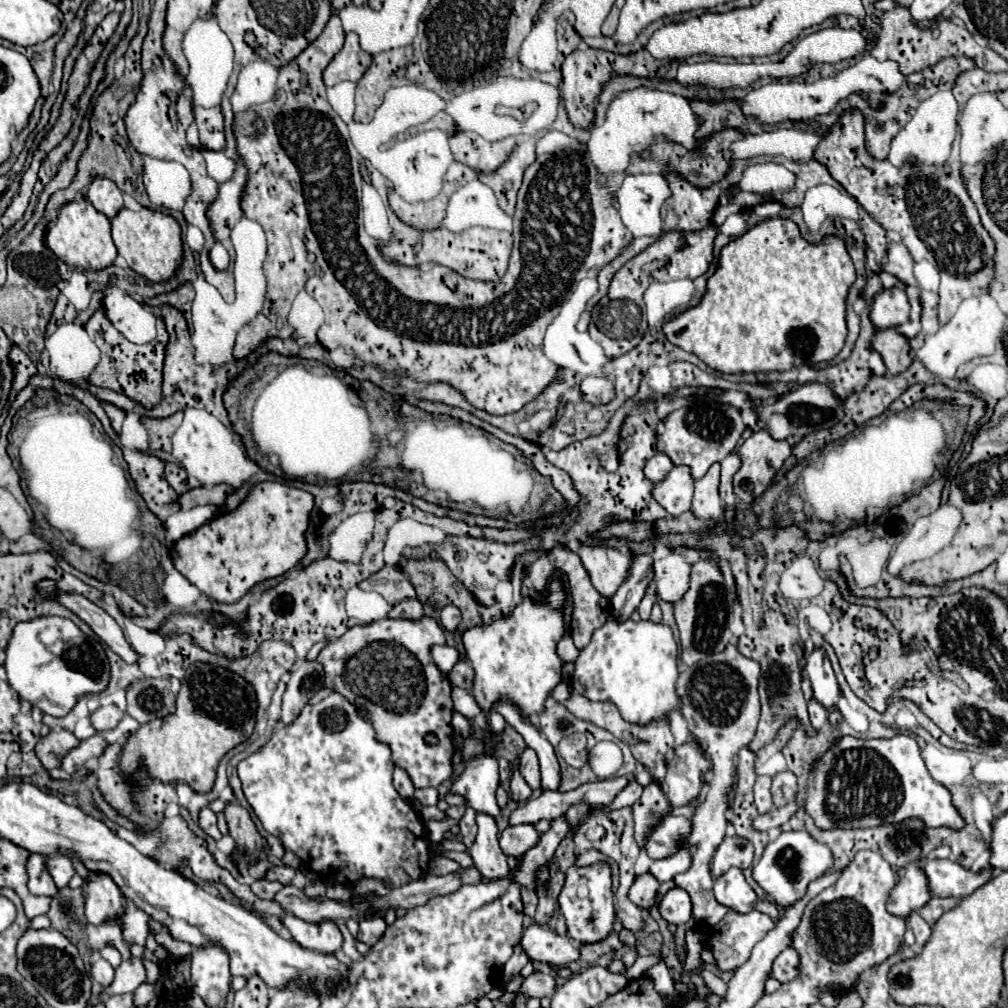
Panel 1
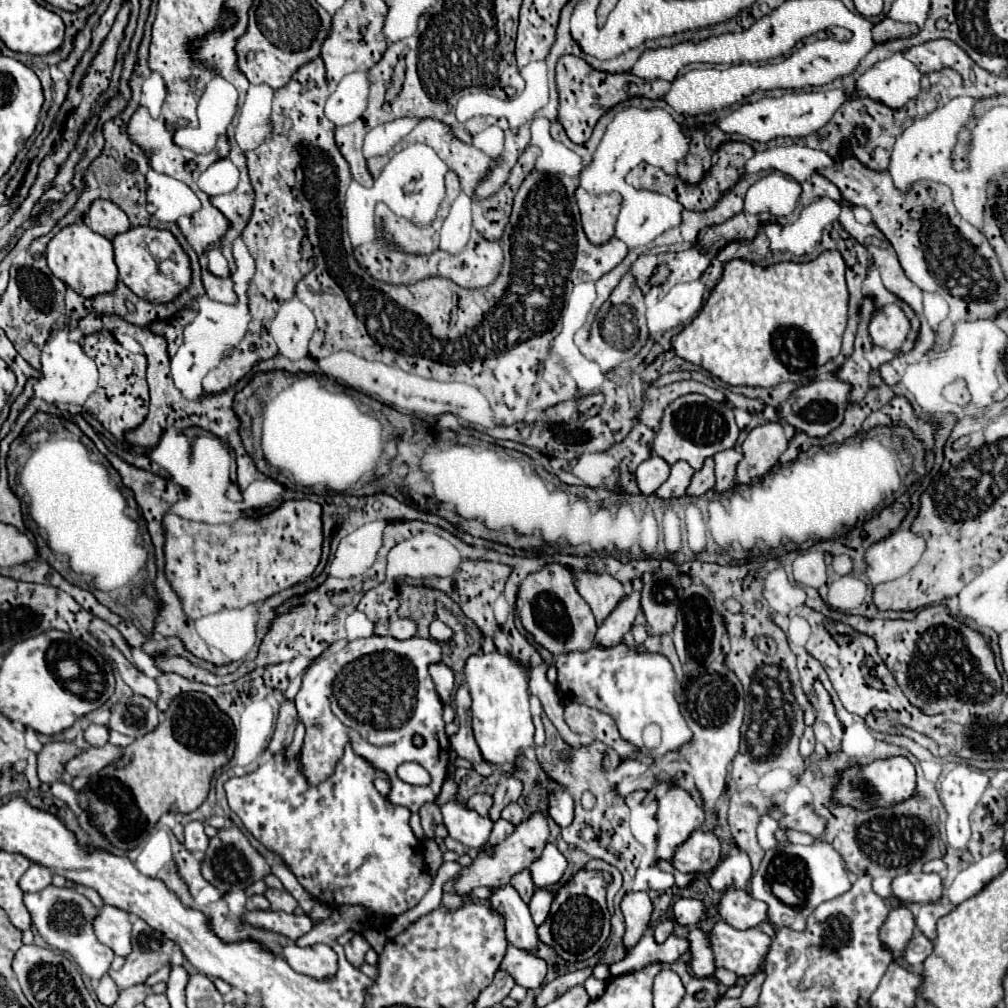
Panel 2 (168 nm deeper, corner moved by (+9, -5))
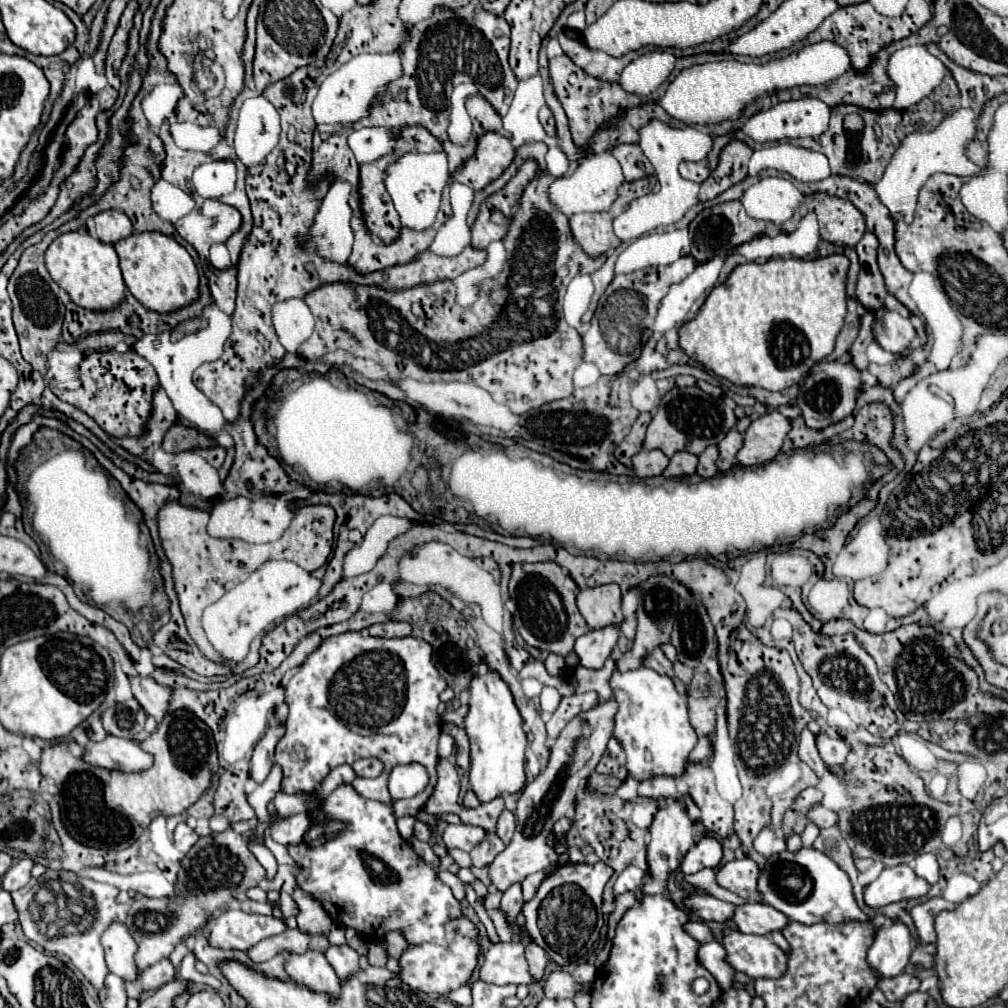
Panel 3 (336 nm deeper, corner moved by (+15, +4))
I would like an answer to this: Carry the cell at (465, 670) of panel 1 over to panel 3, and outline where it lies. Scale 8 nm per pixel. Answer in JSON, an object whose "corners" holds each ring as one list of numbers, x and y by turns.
{"corners":[[445,723,445,725,443,725,443,731,455,737,456,764,459,765,463,771,468,771,469,737,467,737,465,729,463,729,463,727,457,727,457,725,453,725,453,723]]}

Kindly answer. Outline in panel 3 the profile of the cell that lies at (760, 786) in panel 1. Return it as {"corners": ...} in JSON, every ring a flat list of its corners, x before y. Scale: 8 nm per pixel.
{"corners":[[765,827,757,839,753,841,755,851,759,851,765,857,771,857,773,853,781,853,785,851,785,839,775,839,775,831,771,827]]}

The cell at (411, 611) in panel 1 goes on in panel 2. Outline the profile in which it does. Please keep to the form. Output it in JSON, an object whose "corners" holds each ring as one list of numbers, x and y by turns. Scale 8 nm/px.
{"corners":[[399,616,389,618,387,624,377,624,375,626,375,634,379,634,379,636,395,636,399,640,411,638,411,636,415,636,415,632,417,632,415,622,411,622,411,618,399,618]]}

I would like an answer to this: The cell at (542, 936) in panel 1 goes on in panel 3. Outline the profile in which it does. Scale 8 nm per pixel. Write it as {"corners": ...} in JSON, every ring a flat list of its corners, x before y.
{"corners":[[521,943,491,945,479,969,479,979,489,985,527,985,531,981,531,975,525,961,525,947]]}

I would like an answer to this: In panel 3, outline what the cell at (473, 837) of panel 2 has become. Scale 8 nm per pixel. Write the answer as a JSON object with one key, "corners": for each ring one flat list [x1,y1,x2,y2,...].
{"corners":[[449,825,443,833,443,841,447,849,461,849,461,851,471,851,475,845,479,845,485,837,485,831,481,827,473,825]]}

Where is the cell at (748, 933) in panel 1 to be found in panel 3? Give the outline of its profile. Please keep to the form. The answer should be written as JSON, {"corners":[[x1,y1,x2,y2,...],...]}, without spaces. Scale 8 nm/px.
{"corners":[[725,931,723,947,727,949,727,961,735,967,735,971,741,971,751,979,777,979,785,973,787,957,771,941,771,937]]}

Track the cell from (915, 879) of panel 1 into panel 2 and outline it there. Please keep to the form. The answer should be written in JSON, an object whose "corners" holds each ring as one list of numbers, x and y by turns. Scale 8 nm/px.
{"corners":[[897,906,889,910,887,920,881,926,881,942,883,946,891,948,895,960,903,954,905,944,911,940,913,932,915,932,915,916,911,912,911,908,907,906]]}

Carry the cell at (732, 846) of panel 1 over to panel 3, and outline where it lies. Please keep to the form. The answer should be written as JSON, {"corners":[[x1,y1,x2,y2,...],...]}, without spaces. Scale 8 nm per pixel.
{"corners":[[749,857,745,859,735,859,731,863,725,863,719,871,717,871,717,883,733,893,737,893,739,897,745,899,755,899,759,895,757,891,757,879,759,879,759,867,755,861,751,861]]}

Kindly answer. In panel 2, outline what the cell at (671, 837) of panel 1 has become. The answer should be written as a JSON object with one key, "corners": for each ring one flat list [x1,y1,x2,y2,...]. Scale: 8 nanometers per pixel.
{"corners":[[695,830,679,850,675,850,675,858,671,864,679,872,707,872,717,866,721,860,721,846,715,834,703,834]]}

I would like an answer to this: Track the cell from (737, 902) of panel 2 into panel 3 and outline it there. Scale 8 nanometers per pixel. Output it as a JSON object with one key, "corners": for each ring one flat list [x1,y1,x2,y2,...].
{"corners":[[749,903,737,907,733,921,741,933,751,935,769,935,773,931,783,931,785,925,791,923,789,917,765,903]]}

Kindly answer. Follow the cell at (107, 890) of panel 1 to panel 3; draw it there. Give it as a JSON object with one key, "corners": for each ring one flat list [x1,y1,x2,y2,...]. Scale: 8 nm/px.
{"corners":[[113,923,101,937,105,949,105,961,111,973,119,975,125,981,135,981,139,977,139,969,135,965,137,943,131,933,121,923]]}

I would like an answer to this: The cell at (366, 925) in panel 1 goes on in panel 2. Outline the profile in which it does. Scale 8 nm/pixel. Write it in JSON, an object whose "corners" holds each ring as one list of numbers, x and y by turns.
{"corners":[[355,934,355,936,349,940,349,944,345,946,347,960,349,960,355,968,359,968,359,966,363,964,365,952,367,952,369,948,371,948,371,946,369,946,369,942,365,940,365,936,363,936,363,934]]}

